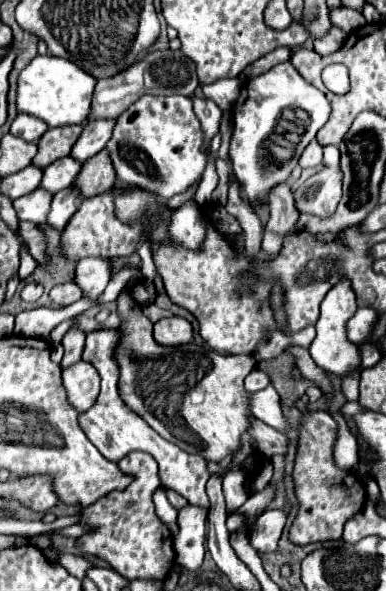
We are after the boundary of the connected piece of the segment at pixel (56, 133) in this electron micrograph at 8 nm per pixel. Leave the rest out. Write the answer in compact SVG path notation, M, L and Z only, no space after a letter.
M61 126L61 128L49 128L41 140L37 142L39 150L37 156L33 158L31 164L35 164L37 168L45 168L51 162L69 156L73 144L77 142L79 134L81 134L81 126Z

